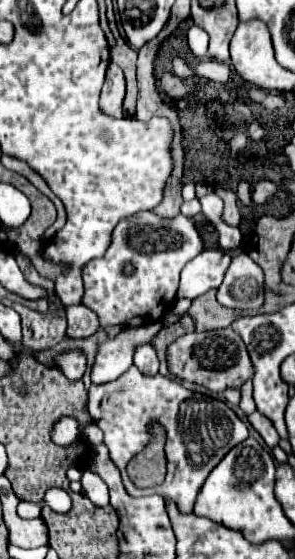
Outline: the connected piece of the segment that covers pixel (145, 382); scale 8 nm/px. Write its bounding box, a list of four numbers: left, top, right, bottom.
[89,366,249,514]

